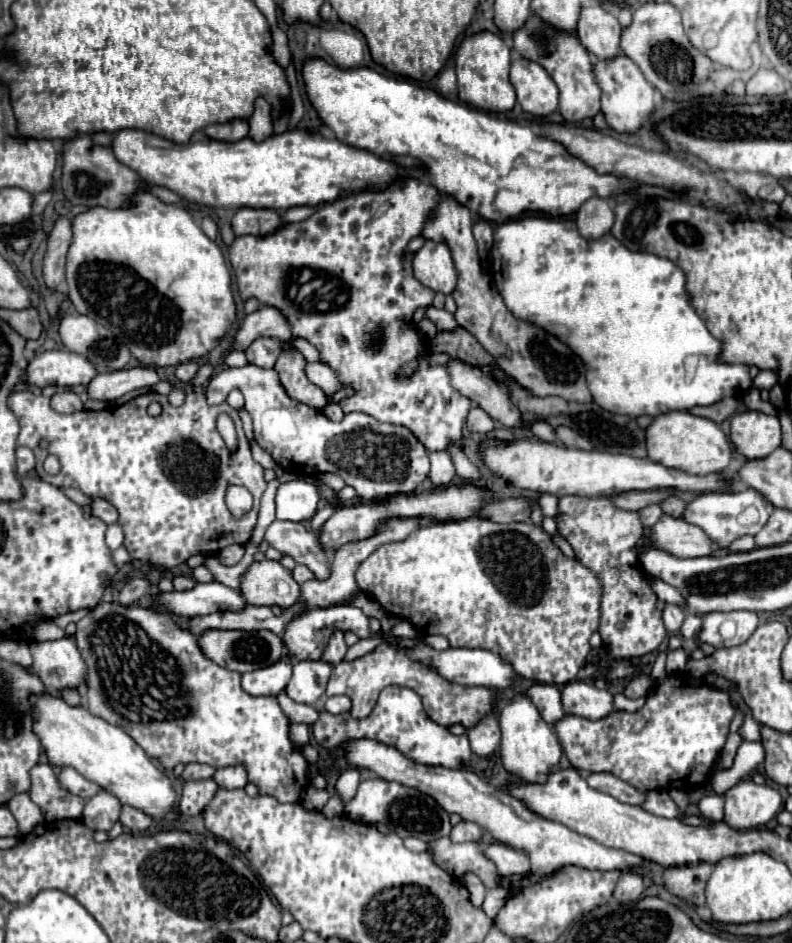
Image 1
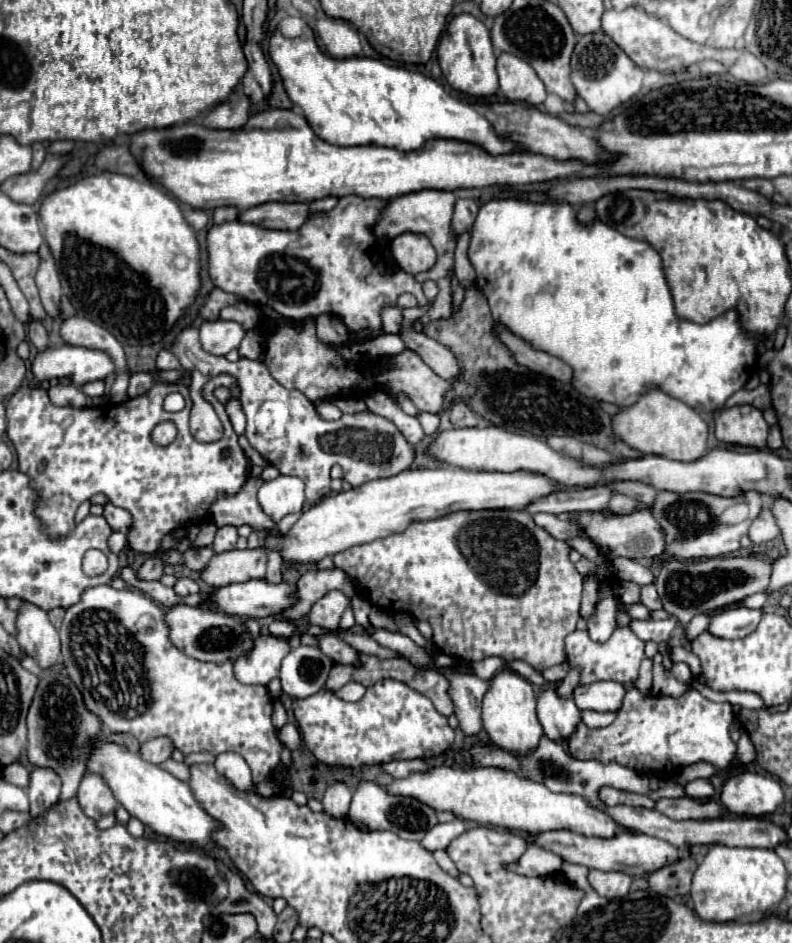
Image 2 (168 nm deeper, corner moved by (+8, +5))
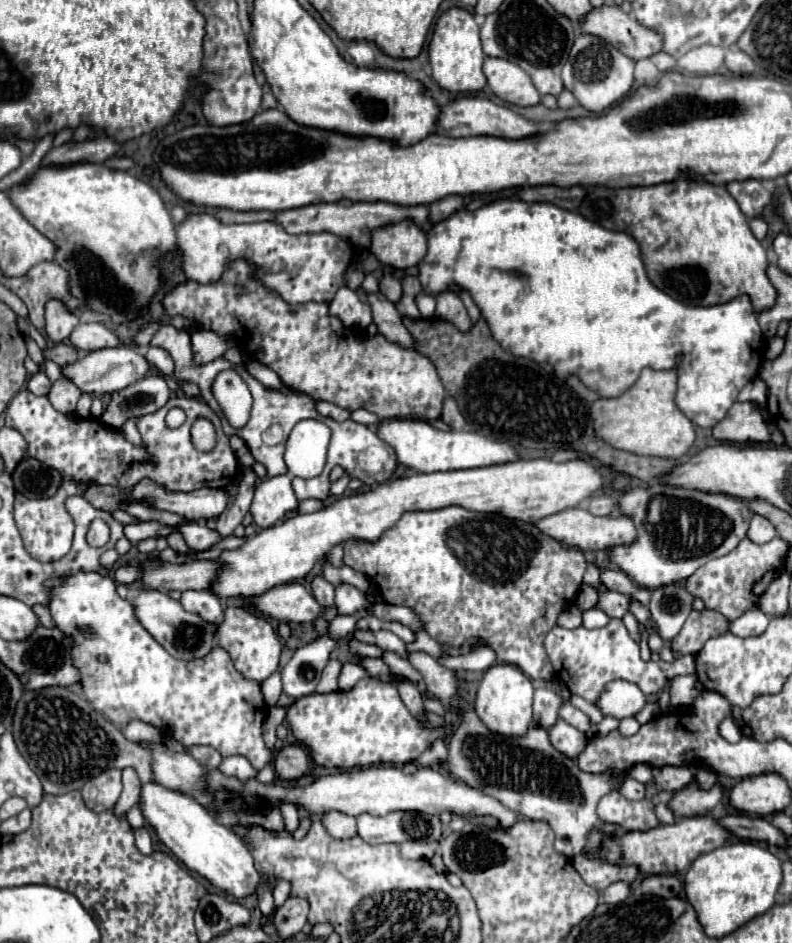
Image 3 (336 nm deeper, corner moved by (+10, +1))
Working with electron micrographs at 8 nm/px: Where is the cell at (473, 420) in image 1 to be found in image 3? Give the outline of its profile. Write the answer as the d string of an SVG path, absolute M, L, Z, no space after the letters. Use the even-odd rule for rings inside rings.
M447 397L447 399L445 399L441 419L443 419L451 429L463 429L463 427L465 427L465 419L463 419L463 415L459 413L459 407L457 407L457 403L455 403L453 397Z

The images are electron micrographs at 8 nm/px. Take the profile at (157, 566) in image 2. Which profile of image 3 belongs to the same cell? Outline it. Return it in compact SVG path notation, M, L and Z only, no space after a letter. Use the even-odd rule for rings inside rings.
M167 547L165 551L159 553L159 561L161 561L161 563L185 563L187 557L183 557L183 555L175 553L171 547Z

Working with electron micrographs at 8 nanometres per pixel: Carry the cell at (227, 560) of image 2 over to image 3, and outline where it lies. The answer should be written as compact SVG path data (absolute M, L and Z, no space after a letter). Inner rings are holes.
M189 559L181 565L153 561L153 563L145 563L141 581L143 581L143 585L147 585L147 589L157 589L157 591L163 591L163 589L165 591L167 589L203 591L215 583L219 569L221 569L219 561Z

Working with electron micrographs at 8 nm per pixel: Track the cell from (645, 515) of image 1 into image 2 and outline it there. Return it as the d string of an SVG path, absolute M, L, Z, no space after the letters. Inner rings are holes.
M615 493L615 495L611 497L609 505L607 505L607 509L609 509L609 511L619 513L619 515L633 513L637 507L639 507L639 503L637 503L637 501L633 501L633 499L631 499L631 497L627 497L627 495L619 495L619 493Z

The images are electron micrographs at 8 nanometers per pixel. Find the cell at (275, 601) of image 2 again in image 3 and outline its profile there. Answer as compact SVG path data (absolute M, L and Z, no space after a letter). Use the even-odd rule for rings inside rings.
M301 583L277 585L263 595L245 597L245 603L255 607L259 615L279 621L307 623L315 621L321 613L321 607L317 605L313 593L309 593Z

